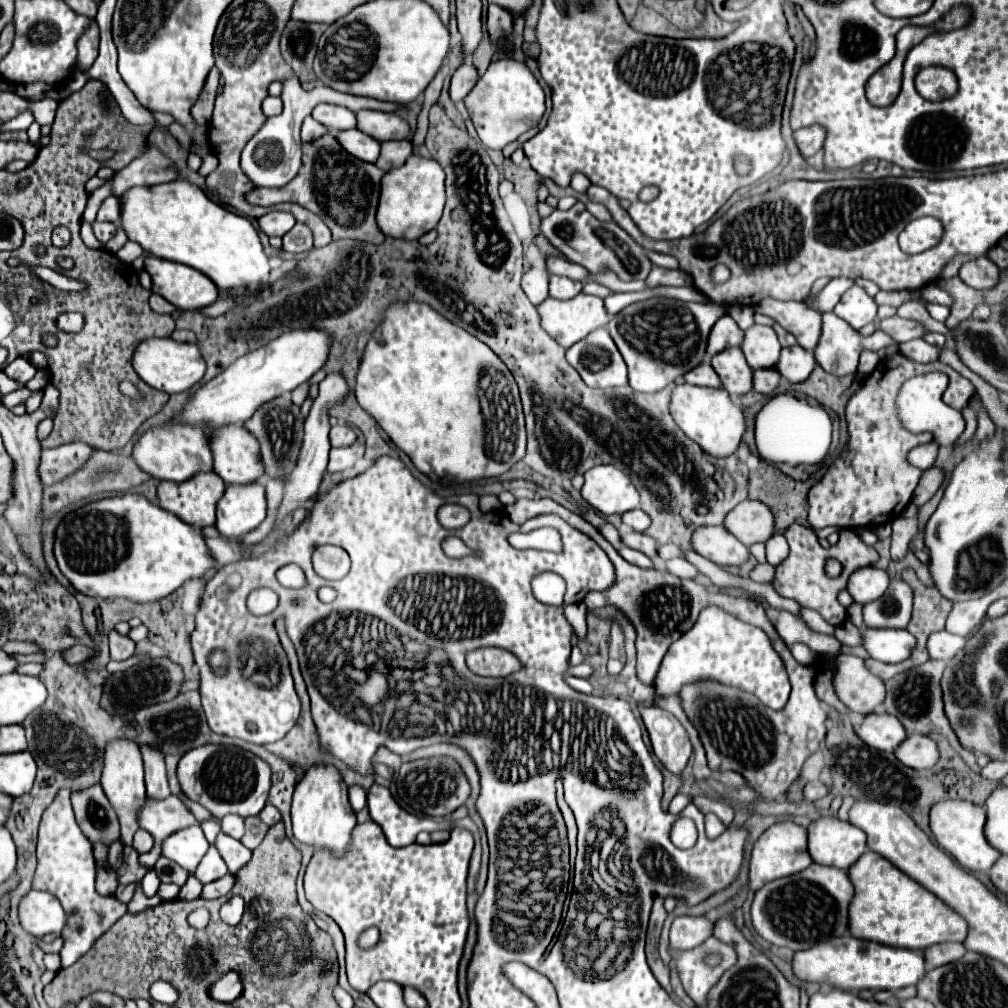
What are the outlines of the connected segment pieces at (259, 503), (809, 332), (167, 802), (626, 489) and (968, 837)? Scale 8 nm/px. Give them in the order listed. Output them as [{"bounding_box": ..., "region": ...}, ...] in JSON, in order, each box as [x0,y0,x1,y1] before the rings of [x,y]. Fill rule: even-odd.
[{"bounding_box":[215,484,267,538],"region":[[[227,484],[217,502],[215,528],[225,538],[241,538],[255,530],[267,512],[263,484]]]},{"bounding_box":[753,300,821,350],"region":[[[761,300],[753,306],[755,312],[773,318],[787,332],[797,338],[797,344],[805,350],[815,350],[821,336],[821,314],[805,306],[805,302],[781,302]]]},{"bounding_box":[137,794,199,868],"region":[[[173,794],[167,796],[165,800],[153,800],[147,796],[141,812],[137,814],[137,822],[139,822],[139,828],[147,830],[155,838],[155,848],[139,856],[139,864],[145,868],[153,868],[153,864],[161,854],[161,842],[169,834],[181,828],[199,824],[197,818],[187,810],[187,806]]]},{"bounding_box":[581,466,639,514],"region":[[[593,466],[585,472],[581,496],[601,514],[625,514],[639,508],[639,492],[615,466]]]},{"bounding_box":[929,800,1001,872],"region":[[[941,800],[941,802],[933,804],[933,808],[929,810],[929,826],[931,826],[931,832],[937,840],[937,844],[949,856],[953,856],[953,860],[957,860],[961,864],[961,868],[965,868],[965,870],[987,872],[995,864],[995,860],[1001,856],[985,840],[985,834],[983,834],[985,810],[983,810],[983,806],[977,806],[967,800]]]}]

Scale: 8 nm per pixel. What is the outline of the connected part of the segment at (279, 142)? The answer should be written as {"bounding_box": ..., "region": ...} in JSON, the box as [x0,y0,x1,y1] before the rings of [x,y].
{"bounding_box":[241,78,401,188],"region":[[[289,78],[283,82],[283,112],[275,118],[269,118],[265,122],[265,126],[247,142],[247,146],[243,148],[241,154],[241,170],[245,172],[245,176],[253,182],[253,186],[257,188],[281,188],[287,182],[291,182],[299,168],[301,168],[301,138],[299,138],[299,128],[305,120],[305,116],[311,114],[311,110],[321,104],[321,102],[329,102],[329,104],[337,104],[337,106],[345,106],[351,112],[359,112],[363,108],[367,110],[381,110],[381,112],[395,112],[401,106],[393,104],[393,102],[383,102],[383,100],[373,100],[373,98],[361,98],[361,96],[351,96],[351,94],[341,94],[335,92],[327,86],[315,86],[313,90],[303,90],[297,78]]]}

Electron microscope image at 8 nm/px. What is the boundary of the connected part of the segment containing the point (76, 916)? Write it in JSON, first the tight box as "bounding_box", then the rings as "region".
{"bounding_box":[33,788,127,968],"region":[[[61,788],[49,808],[43,812],[39,824],[39,842],[37,842],[37,870],[33,876],[33,888],[45,890],[57,896],[61,906],[65,908],[67,922],[61,930],[63,948],[61,948],[61,966],[67,968],[75,964],[85,952],[89,952],[91,944],[107,932],[113,922],[117,922],[125,912],[127,906],[121,904],[113,896],[99,896],[95,892],[95,860],[91,842],[83,836],[81,828],[75,822],[69,790]]]}

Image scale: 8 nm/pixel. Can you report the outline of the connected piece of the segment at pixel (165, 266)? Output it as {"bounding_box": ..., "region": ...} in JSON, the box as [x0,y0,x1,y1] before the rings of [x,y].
{"bounding_box":[143,256,219,310],"region":[[[147,256],[143,268],[151,276],[151,290],[179,310],[205,308],[219,296],[219,288],[213,280],[191,266]]]}

